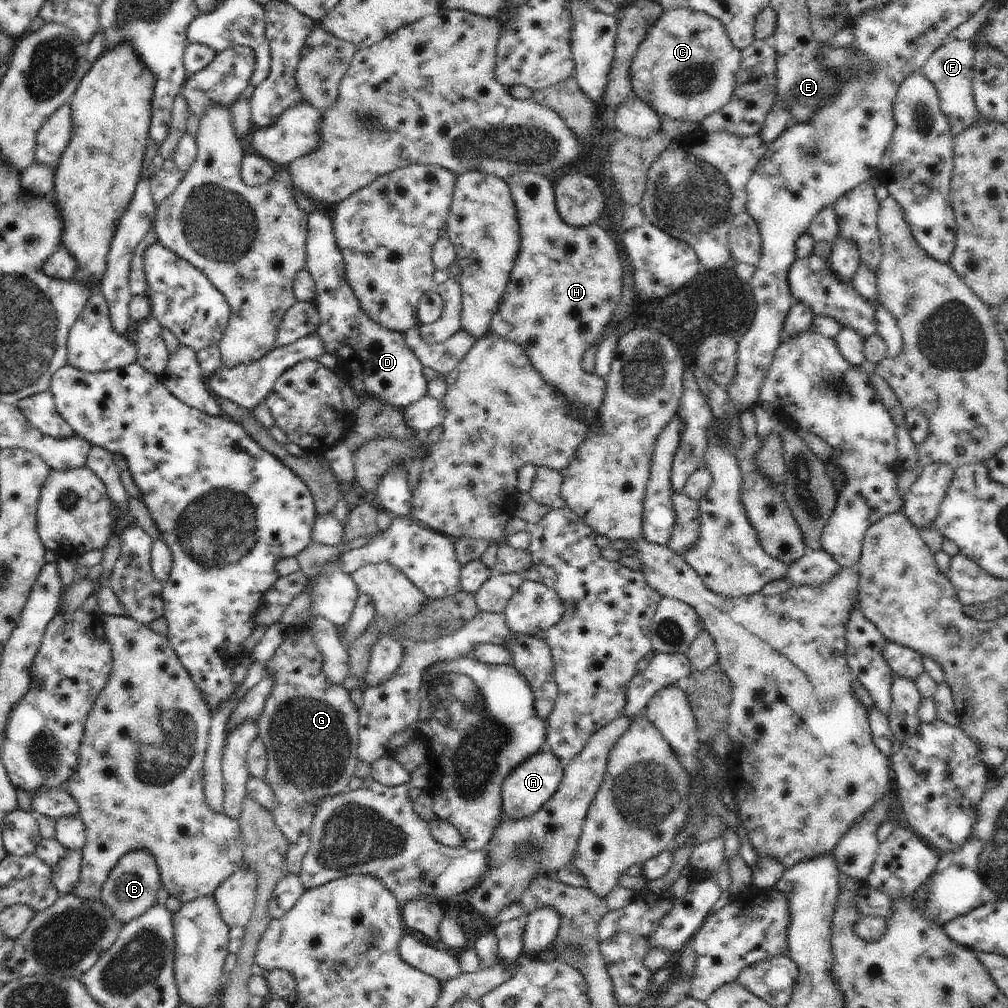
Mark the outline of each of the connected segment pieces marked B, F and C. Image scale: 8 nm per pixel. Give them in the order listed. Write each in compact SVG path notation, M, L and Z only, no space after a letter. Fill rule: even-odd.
M134 849L124 854L108 873L108 878L99 890L97 898L104 902L104 906L108 906L115 920L125 925L132 922L134 918L142 916L144 912L148 912L156 904L156 895L161 883L156 859L148 850Z
M948 37L918 71L936 87L938 98L940 98L940 108L946 115L946 118L948 118L948 124L952 128L952 136L955 139L960 134L964 134L964 130L972 128L977 123L978 116L980 115L974 100L974 57L975 46L973 41Z
M688 7L665 10L637 48L630 67L632 90L663 121L701 123L704 118L722 110L730 102L736 88L736 73L740 68L741 58L741 50L732 44L726 28L714 16Z

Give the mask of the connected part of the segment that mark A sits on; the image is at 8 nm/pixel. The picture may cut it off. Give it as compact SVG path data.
M551 751L538 752L516 766L502 785L501 798L504 817L510 820L520 820L536 814L536 810L540 810L540 807L544 806L544 803L548 802L552 794L558 790L565 766L566 762L554 756Z

